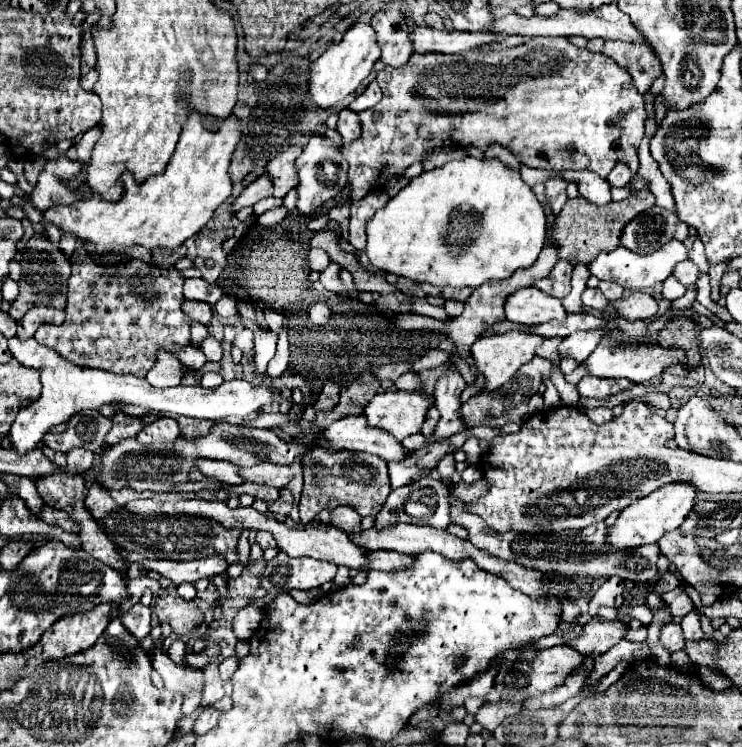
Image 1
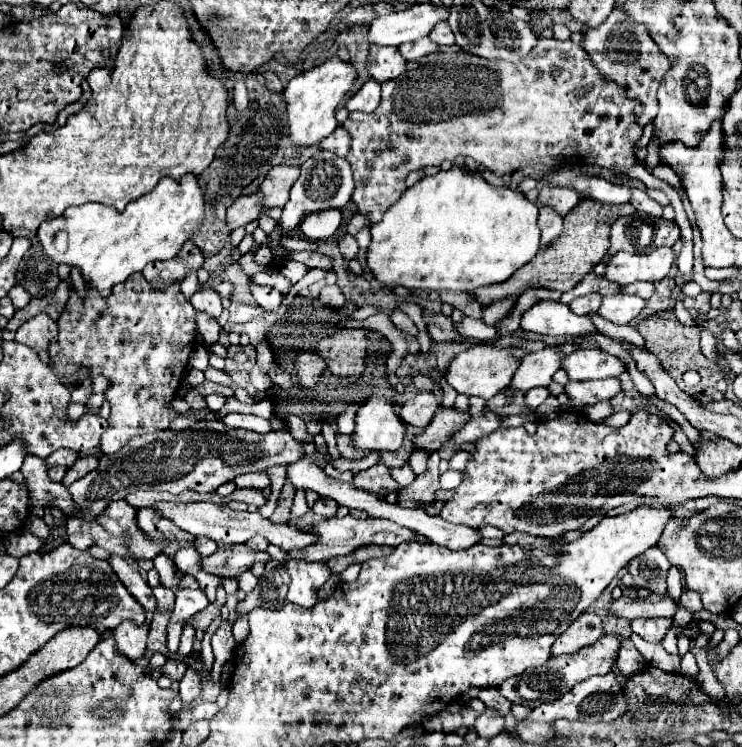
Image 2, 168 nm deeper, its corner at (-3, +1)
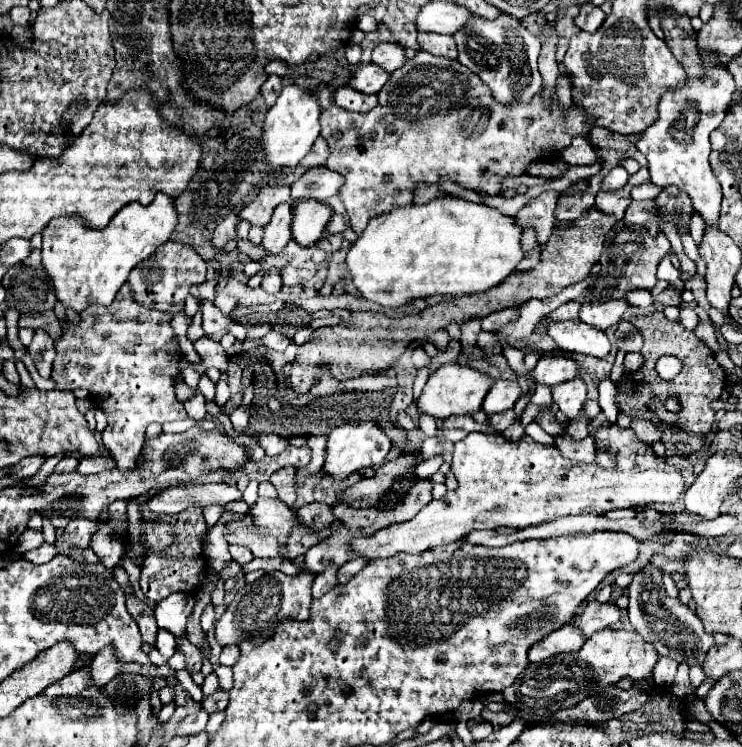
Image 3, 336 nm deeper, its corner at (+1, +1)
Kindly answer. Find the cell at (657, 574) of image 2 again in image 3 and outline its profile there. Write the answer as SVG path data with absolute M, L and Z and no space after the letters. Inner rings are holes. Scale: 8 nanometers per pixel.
M646 567L638 575L634 575L634 581L628 587L628 617L632 627L656 647L656 651L676 663L688 663L700 665L704 661L704 655L710 647L714 647L714 637L704 631L704 625L700 617L680 599L672 599L666 595L662 585L662 571L656 567Z

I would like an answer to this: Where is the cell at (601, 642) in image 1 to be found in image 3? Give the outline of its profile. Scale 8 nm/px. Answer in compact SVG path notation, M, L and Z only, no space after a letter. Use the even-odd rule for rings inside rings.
M564 625L552 631L552 635L546 635L544 639L540 639L540 643L532 645L532 651L528 651L528 659L532 663L538 663L558 653L572 653L572 651L578 651L582 643L584 643L582 633L576 631L576 627L572 625Z

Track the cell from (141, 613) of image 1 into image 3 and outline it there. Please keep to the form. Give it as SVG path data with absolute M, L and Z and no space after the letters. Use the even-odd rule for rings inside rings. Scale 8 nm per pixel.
M104 647L90 663L88 671L90 671L90 679L94 683L94 687L104 687L114 675L120 673L122 663L118 663L112 655L112 647Z

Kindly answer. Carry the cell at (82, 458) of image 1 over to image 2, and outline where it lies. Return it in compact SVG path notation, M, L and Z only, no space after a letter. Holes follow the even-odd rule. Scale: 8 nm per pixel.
M60 449L54 451L50 457L46 457L48 465L62 465L62 467L72 467L76 461L80 459L80 455L76 455L76 451L68 451L68 449Z

